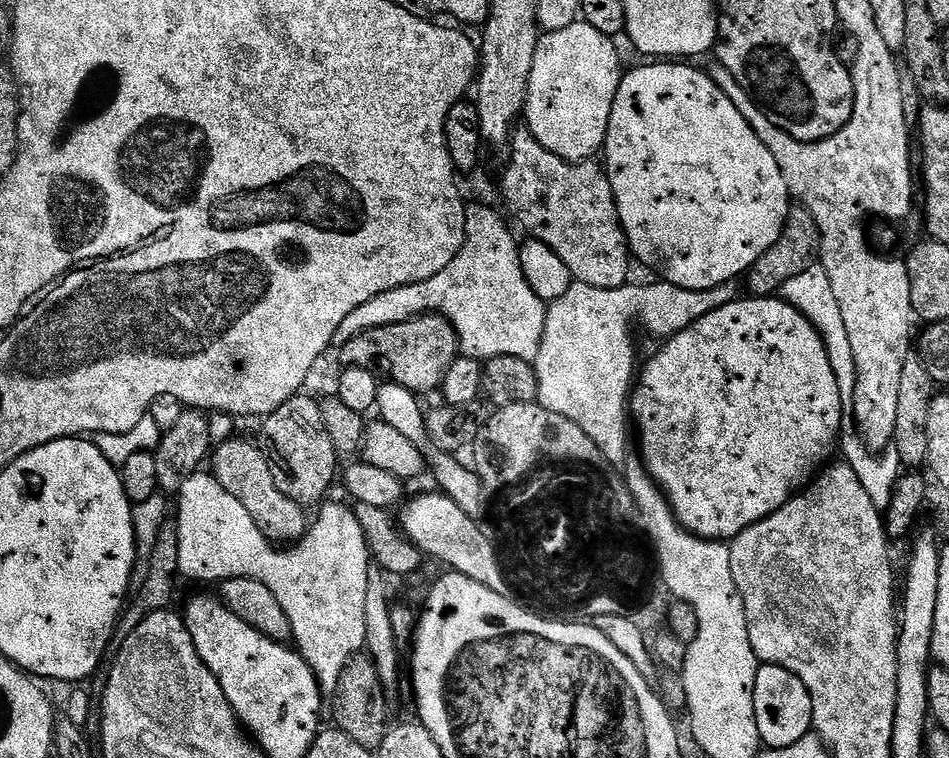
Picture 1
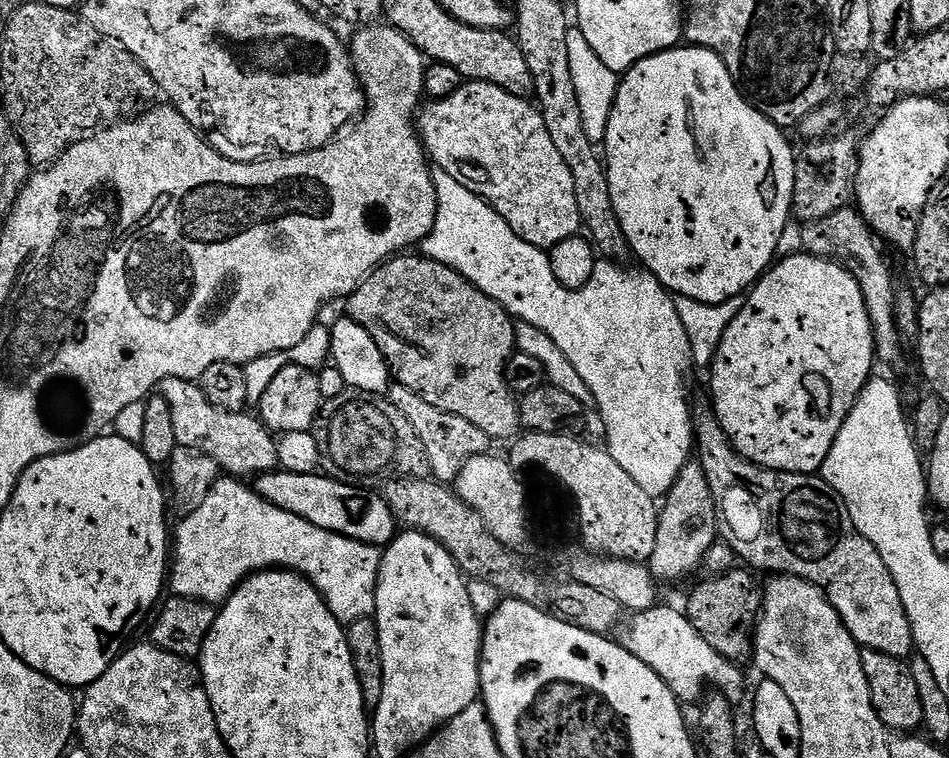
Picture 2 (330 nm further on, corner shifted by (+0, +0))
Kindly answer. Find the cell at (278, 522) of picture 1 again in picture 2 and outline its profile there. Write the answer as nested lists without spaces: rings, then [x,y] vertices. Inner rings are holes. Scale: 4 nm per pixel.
[[[166,378],[160,383],[159,395],[166,398],[170,405],[170,415],[174,421],[174,438],[181,448],[206,454],[218,462],[221,473],[232,478],[255,478],[265,472],[277,471],[278,458],[277,437],[265,428],[255,415],[248,416],[247,411],[227,412],[218,410],[206,398],[199,383],[182,378]]]

